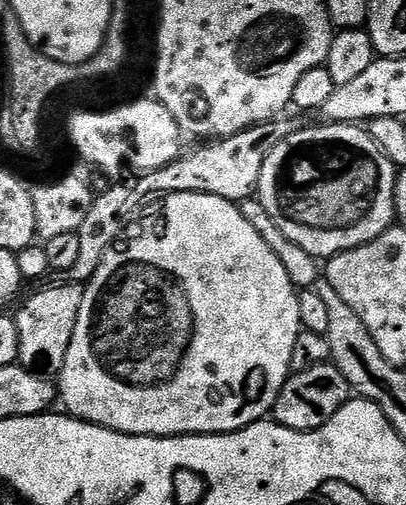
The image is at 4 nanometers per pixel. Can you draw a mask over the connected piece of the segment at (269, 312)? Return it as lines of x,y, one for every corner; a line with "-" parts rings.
170,193
157,201
160,202
157,205
150,206
144,214
141,212
125,228
122,234
123,240
106,254
102,259
102,263
98,263
98,271
94,271
92,278
84,285
82,308
78,310
78,323
74,327
74,339
70,339
70,351
66,351
66,363
62,367
58,378
59,400
62,405
64,401
65,407
63,406
63,408
80,421
88,421
92,425
101,425
103,429
112,429
115,433
132,433
135,437
183,437
185,435
207,435
209,433
236,433
239,429
245,429
246,426
253,425
255,421
265,420
275,410
278,395
292,373
290,355
294,352
294,343
298,339
302,328
300,312
298,311
300,293
296,286
290,283
290,275
286,275
286,267
282,267
278,255
274,255
274,251
270,251
270,247
266,247
266,239
262,239
262,235
258,235
258,231
254,231
254,227
250,227
250,223
242,215
237,202
227,201
218,195
206,195
205,193

